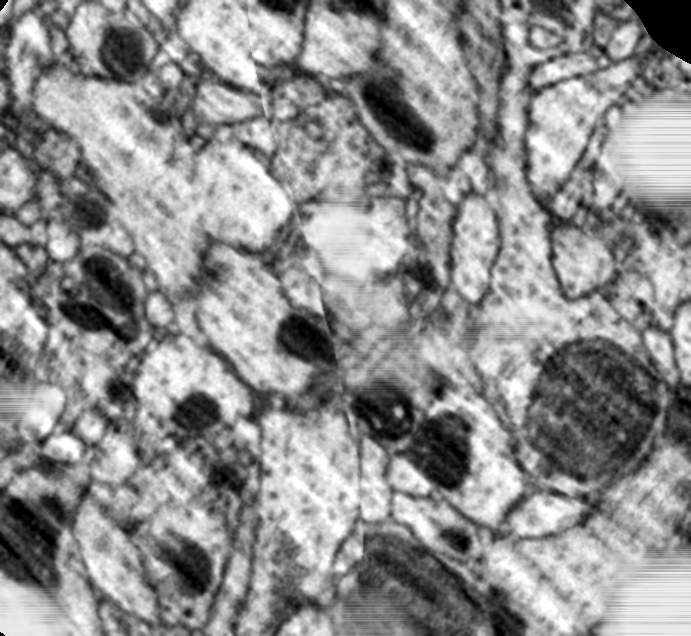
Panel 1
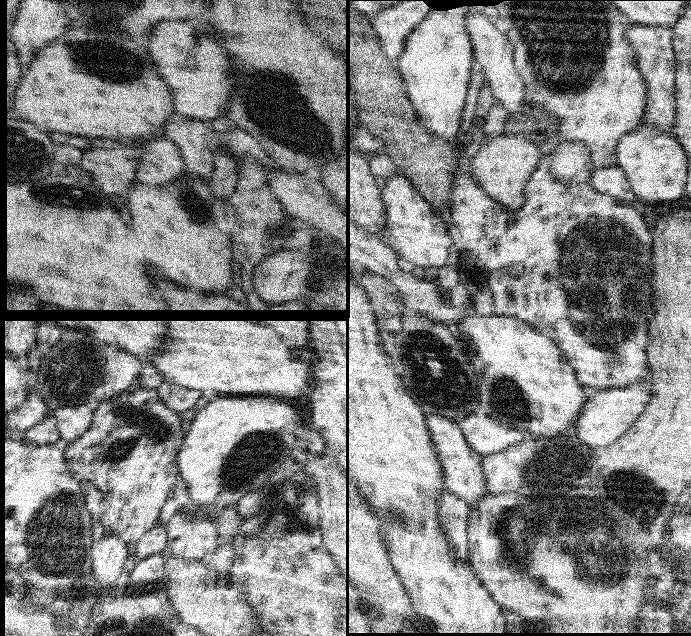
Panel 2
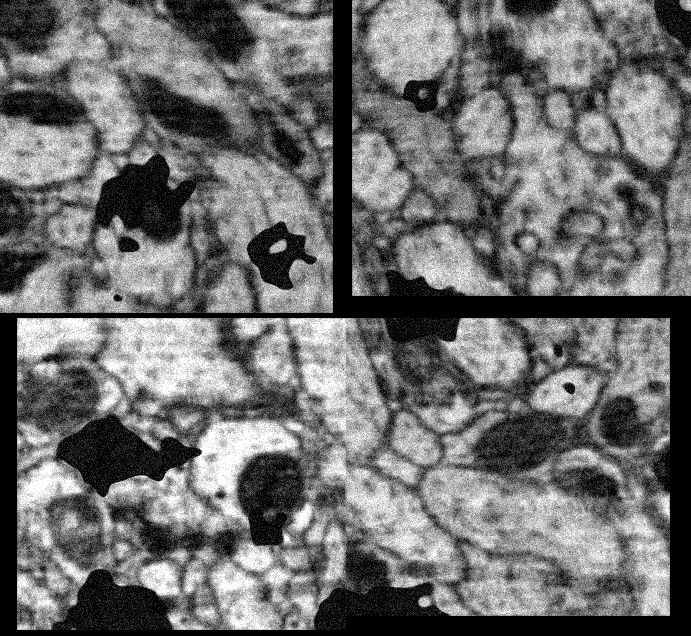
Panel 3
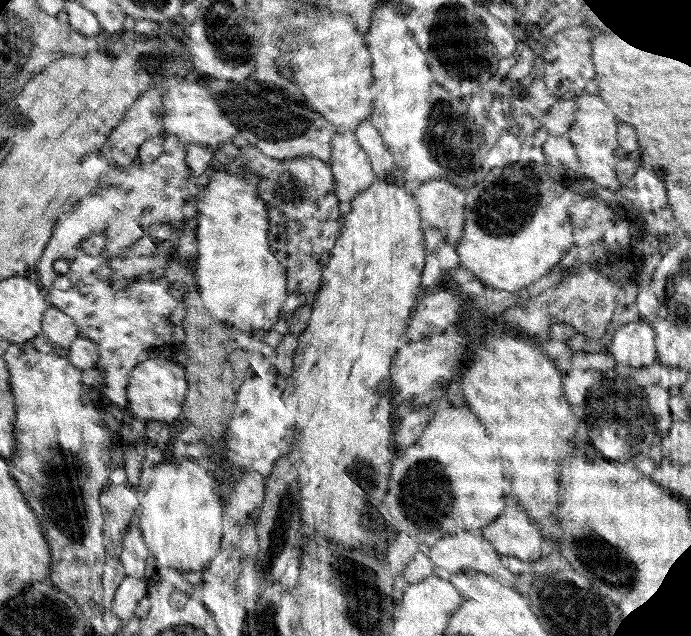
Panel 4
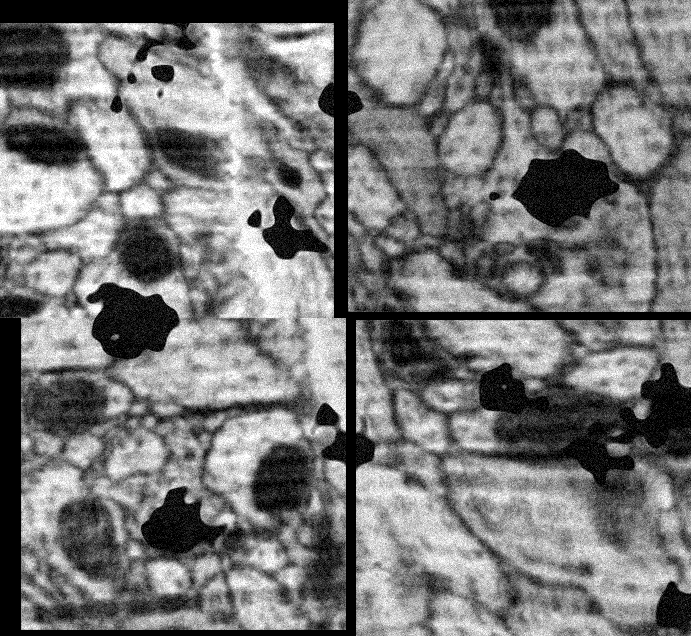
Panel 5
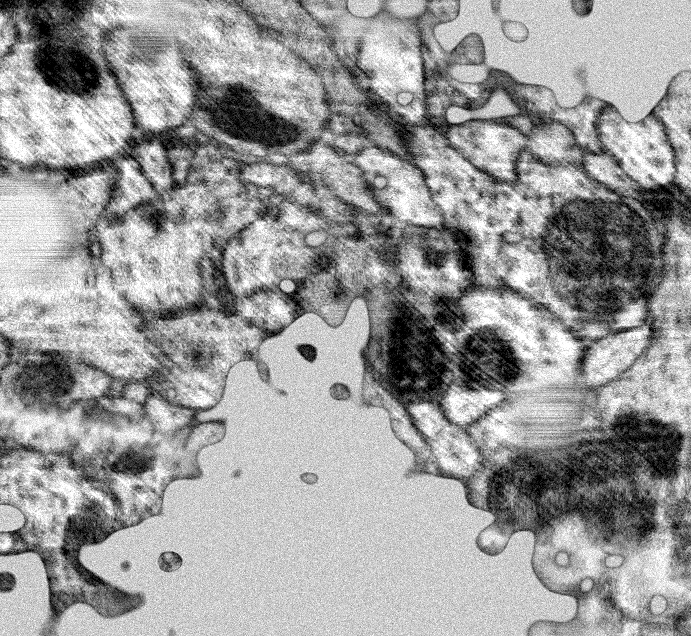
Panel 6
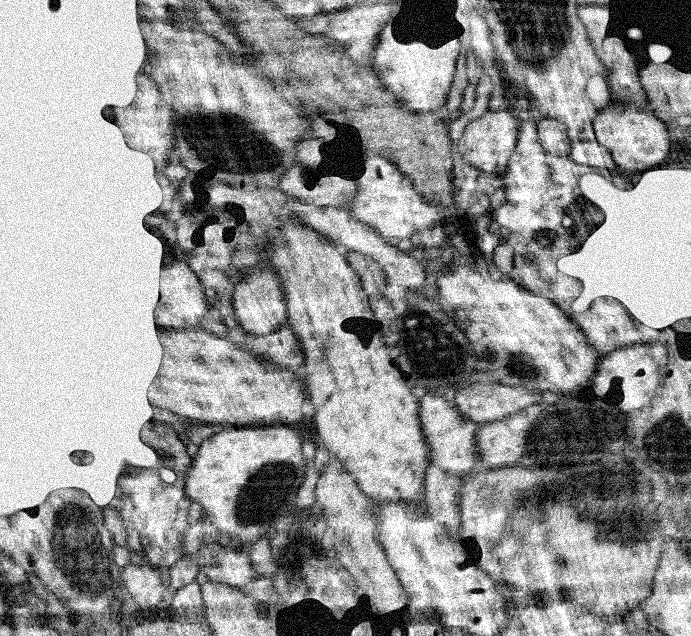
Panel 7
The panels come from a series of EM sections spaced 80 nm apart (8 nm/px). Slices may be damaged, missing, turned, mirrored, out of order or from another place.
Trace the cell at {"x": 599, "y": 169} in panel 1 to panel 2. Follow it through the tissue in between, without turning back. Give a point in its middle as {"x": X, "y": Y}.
{"x": 492, "y": 48}

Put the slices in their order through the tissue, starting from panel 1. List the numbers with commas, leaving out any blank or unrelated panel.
1, 6, 2, 7, 5, 3, 4

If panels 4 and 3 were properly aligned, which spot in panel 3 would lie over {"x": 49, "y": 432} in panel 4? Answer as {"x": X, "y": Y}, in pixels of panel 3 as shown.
{"x": 546, "y": 14}

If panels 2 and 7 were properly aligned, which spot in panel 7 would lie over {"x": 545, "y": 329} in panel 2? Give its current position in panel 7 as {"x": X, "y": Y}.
{"x": 547, "y": 290}

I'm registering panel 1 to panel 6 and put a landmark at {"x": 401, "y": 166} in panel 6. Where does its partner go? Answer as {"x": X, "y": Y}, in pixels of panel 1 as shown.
{"x": 484, "y": 227}

